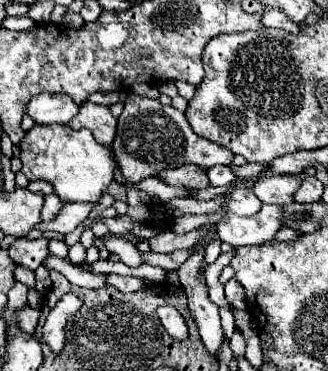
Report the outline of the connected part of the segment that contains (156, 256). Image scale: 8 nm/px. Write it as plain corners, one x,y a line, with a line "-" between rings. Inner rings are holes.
191,249
173,251
173,253
155,253
155,251
149,251
149,253
143,253
143,259
149,265
157,265
157,267
163,267
167,271
175,271
175,269
179,269
187,261
189,255
191,255

